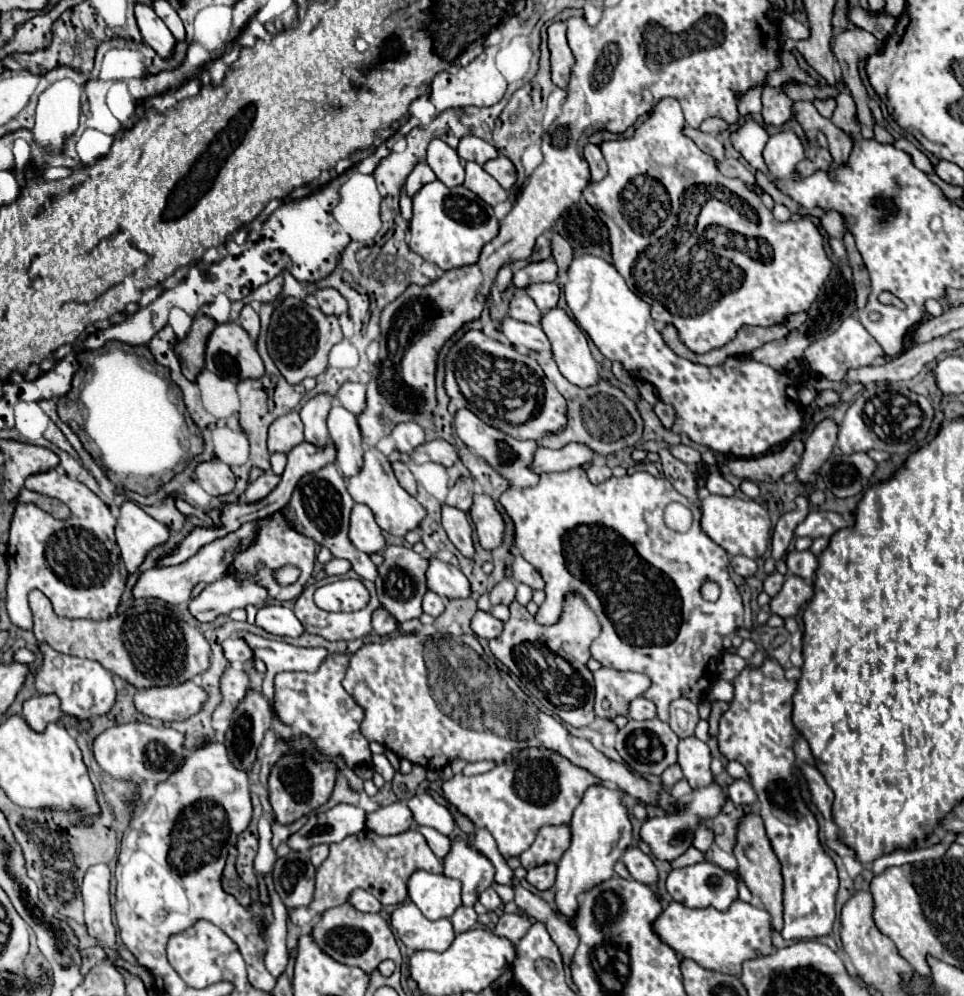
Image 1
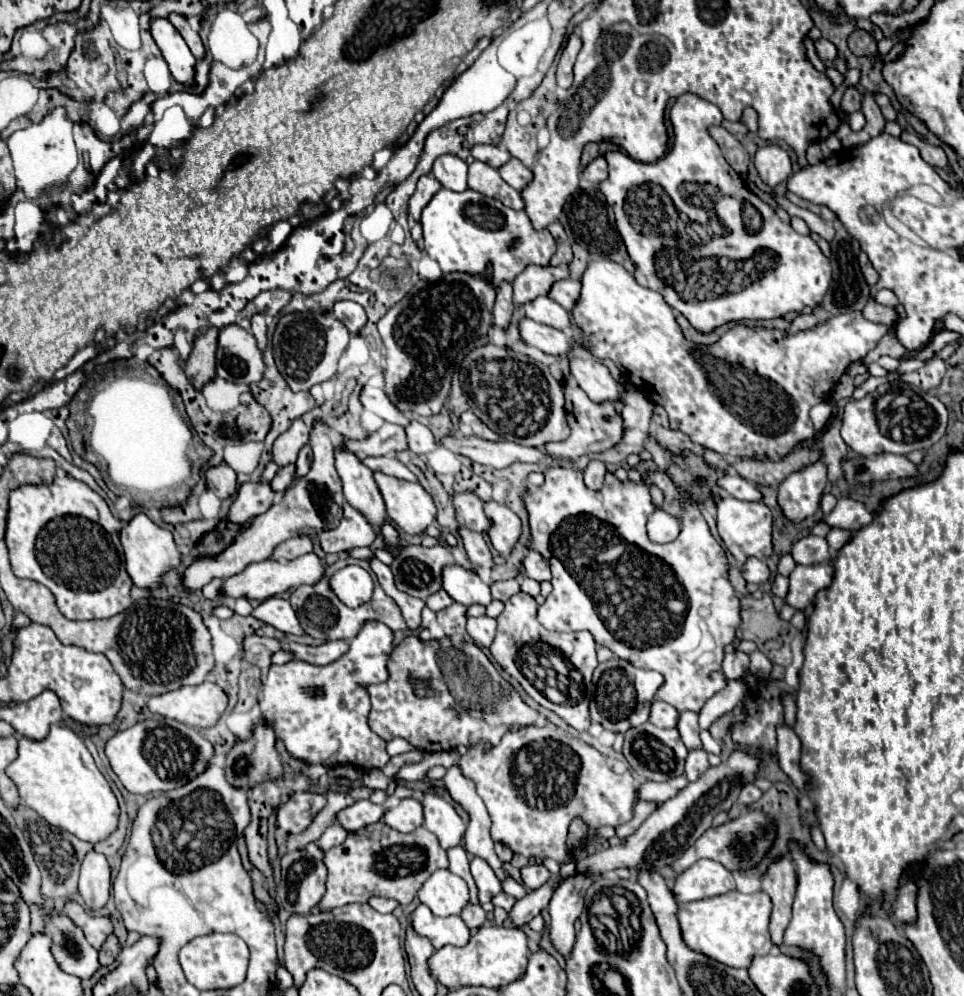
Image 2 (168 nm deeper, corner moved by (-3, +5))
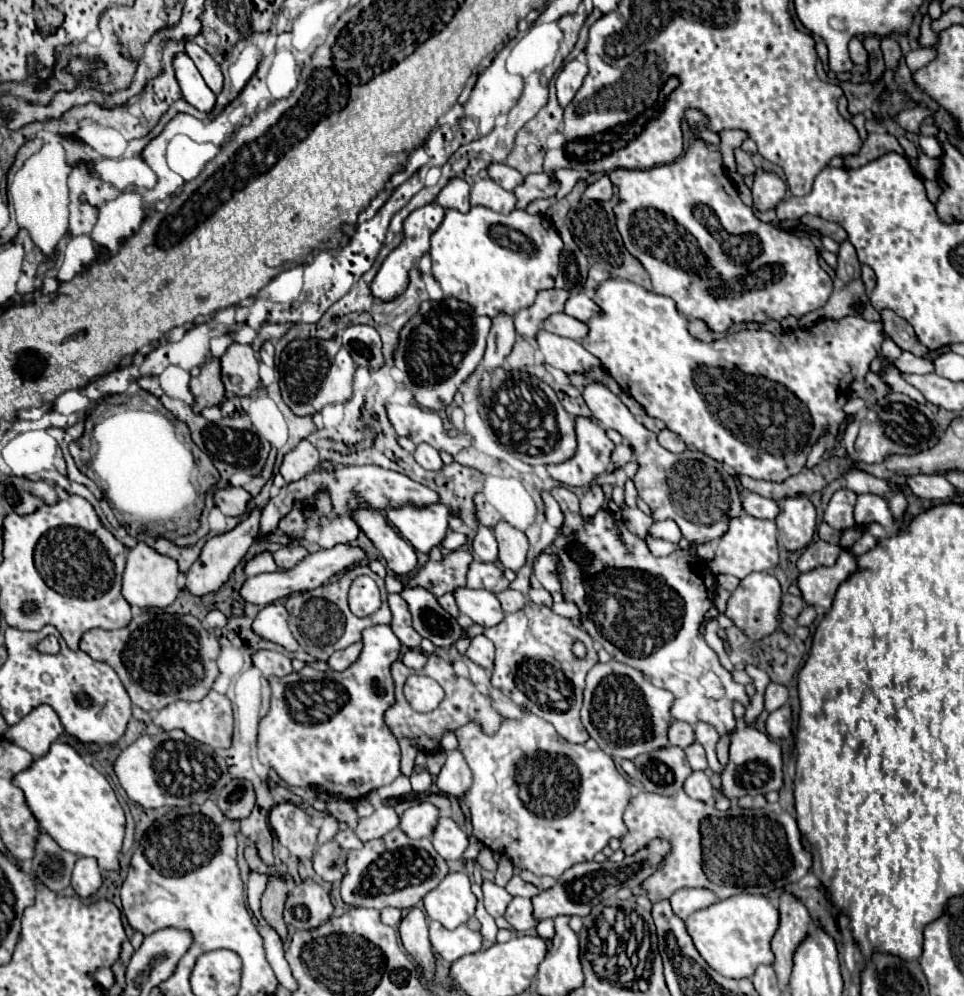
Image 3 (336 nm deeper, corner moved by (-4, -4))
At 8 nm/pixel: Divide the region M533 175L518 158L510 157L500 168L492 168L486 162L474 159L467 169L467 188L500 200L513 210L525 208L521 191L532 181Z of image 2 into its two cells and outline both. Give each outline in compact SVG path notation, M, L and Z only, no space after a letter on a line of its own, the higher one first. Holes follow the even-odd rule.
M510 157L508 162L497 168L500 176L506 183L518 191L522 191L532 181L533 175L528 167L524 166L518 158Z
M474 159L474 162L468 165L467 188L480 192L483 196L500 200L513 210L520 211L525 208L521 191L511 188L496 168L481 160Z

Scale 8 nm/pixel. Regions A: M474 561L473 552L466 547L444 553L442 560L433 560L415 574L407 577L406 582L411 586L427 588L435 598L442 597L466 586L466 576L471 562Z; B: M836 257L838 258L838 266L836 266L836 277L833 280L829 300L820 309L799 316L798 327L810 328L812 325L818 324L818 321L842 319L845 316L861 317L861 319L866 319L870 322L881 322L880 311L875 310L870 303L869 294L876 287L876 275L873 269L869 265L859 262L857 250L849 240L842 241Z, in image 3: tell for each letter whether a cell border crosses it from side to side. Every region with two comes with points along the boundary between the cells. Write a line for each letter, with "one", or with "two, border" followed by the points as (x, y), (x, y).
A: one
B: two, border (862, 264), (860, 279), (868, 294)

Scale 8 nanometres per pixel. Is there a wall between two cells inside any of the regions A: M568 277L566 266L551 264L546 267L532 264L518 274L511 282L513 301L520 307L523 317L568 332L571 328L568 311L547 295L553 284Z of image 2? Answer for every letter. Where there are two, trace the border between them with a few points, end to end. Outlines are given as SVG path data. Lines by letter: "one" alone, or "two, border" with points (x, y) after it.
A: two, border (546, 295), (538, 295), (529, 302), (519, 306)

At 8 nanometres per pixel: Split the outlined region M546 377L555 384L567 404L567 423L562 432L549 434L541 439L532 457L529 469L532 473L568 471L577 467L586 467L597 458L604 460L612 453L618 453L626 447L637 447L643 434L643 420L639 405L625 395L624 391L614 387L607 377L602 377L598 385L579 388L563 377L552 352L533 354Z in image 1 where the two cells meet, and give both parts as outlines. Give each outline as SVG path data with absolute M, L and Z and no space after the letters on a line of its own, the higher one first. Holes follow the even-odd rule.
M552 352L533 354L546 377L555 384L557 391L563 395L567 404L567 423L562 432L549 434L540 441L542 447L562 449L570 443L586 445L597 458L604 460L612 453L618 453L626 447L637 447L643 434L643 420L640 416L639 405L625 395L624 391L614 387L607 377L602 377L598 385L590 388L579 388L563 377L559 372L557 362Z
M570 443L562 449L549 449L538 444L532 457L529 469L532 473L548 473L568 471L586 465L597 459L596 453L591 452L586 445Z

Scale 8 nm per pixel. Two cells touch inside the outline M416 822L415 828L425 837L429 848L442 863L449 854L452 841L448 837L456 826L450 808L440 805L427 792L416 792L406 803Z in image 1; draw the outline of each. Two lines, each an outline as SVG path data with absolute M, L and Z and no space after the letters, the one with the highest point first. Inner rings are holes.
M416 792L406 803L416 822L415 826L435 829L435 832L449 836L456 826L450 808L440 805L427 792Z
M415 826L415 828L423 834L423 837L425 837L429 844L429 848L442 863L445 856L451 851L452 841L450 838L441 833L435 832L435 829L424 828L424 826Z

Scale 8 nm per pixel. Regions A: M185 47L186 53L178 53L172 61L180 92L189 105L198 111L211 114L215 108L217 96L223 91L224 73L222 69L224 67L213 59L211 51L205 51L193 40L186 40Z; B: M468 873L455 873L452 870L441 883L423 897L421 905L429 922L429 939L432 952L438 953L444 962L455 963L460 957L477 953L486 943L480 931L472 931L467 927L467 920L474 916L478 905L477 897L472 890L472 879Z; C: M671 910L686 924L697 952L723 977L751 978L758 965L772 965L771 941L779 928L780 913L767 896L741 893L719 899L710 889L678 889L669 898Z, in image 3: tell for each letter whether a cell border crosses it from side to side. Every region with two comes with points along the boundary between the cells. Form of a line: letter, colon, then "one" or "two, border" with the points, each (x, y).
A: two, border (186, 53), (196, 66), (204, 82), (216, 96)
B: two, border (430, 920), (436, 920), (449, 929), (459, 924), (465, 924)
C: two, border (719, 899), (705, 908), (695, 910), (683, 921)

